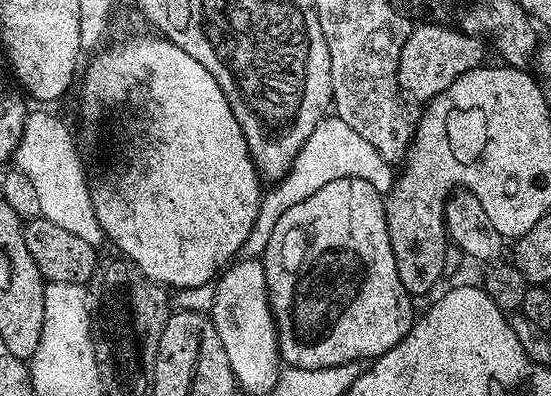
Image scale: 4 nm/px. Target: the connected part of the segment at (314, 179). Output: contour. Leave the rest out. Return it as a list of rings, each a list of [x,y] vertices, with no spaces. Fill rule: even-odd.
[[[325,115],[310,131],[310,137],[298,151],[290,171],[281,179],[271,186],[272,189],[263,194],[260,198],[260,210],[258,219],[254,219],[254,227],[250,227],[250,235],[246,235],[246,243],[242,243],[239,256],[245,261],[254,261],[263,258],[266,251],[266,243],[270,243],[270,235],[274,235],[274,223],[290,211],[302,199],[310,199],[314,191],[326,187],[326,183],[334,183],[334,179],[366,179],[374,191],[381,195],[386,195],[392,189],[394,180],[393,162],[382,159],[378,151],[354,127],[349,127],[347,123],[342,123],[342,119],[335,115]]]

